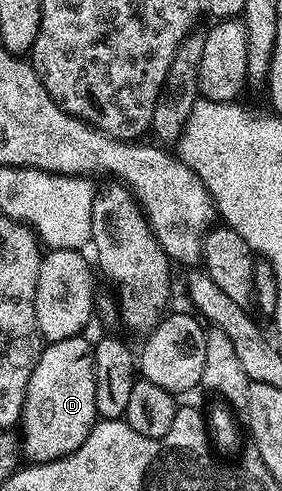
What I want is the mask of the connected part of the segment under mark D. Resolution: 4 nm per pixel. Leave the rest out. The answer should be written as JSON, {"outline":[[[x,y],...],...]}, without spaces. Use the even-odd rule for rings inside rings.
{"outline":[[[84,335],[66,340],[54,340],[40,349],[37,364],[25,387],[25,401],[21,407],[19,452],[29,464],[46,464],[71,455],[87,438],[99,417],[95,410],[95,374],[93,373],[93,349]]]}

